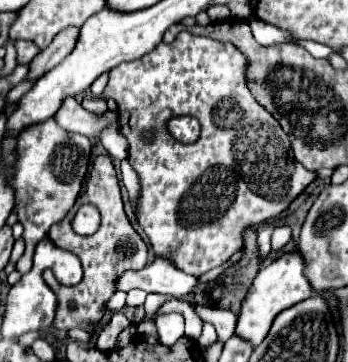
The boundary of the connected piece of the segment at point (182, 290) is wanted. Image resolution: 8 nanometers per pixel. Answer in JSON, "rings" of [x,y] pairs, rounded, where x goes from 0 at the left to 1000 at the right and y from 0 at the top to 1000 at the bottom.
{"rings":[[[443,713],[437,729],[425,729],[414,746],[397,751],[362,751],[339,773],[339,801],[379,801],[402,796],[420,807],[454,807],[483,812],[494,823],[529,823],[534,812],[552,812],[552,845],[603,845],[609,829],[598,823],[603,807],[632,790],[638,773],[603,773],[592,785],[575,785],[563,762],[529,757],[506,740],[494,740],[489,718]]]}

